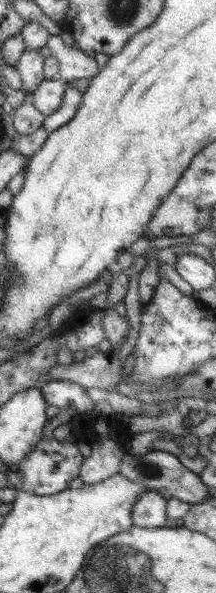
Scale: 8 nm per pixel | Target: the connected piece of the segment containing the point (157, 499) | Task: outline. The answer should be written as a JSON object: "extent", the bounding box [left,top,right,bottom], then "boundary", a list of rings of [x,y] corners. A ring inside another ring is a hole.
{"extent":[132,490,167,528],"boundary":[[[147,490],[140,495],[132,509],[134,525],[142,528],[160,528],[166,524],[167,500],[156,490]]]}

